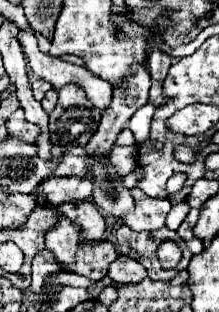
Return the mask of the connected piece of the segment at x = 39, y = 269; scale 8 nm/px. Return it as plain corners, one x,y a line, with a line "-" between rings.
40,252
38,256
34,256
32,260
32,286
30,290
34,294
42,294
46,290
46,280
50,274
60,272
58,262
54,260
54,256
50,256
50,252

